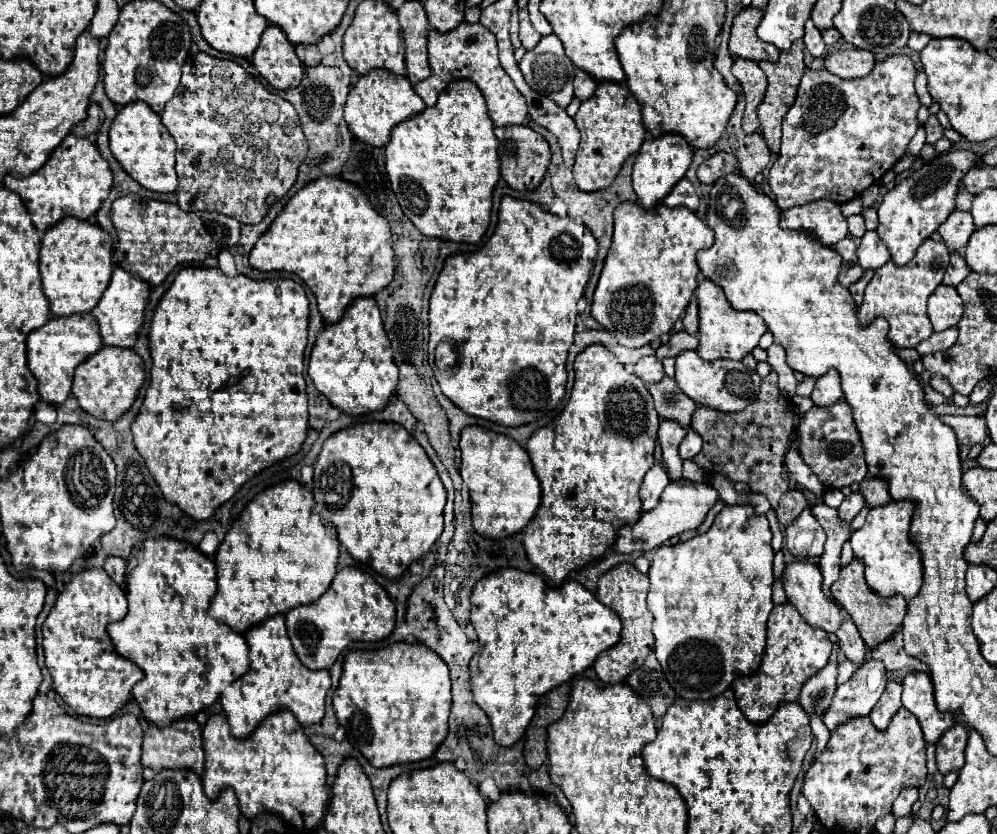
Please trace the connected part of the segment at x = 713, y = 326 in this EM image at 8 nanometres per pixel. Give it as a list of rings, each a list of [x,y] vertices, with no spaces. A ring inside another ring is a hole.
[[[702,280],[696,288],[696,298],[698,298],[698,310],[700,310],[700,332],[698,332],[698,354],[704,360],[718,360],[718,358],[730,358],[730,360],[740,360],[744,354],[752,352],[758,346],[760,336],[768,330],[764,320],[756,314],[756,312],[740,312],[734,310],[726,296],[724,290],[710,282],[710,280]]]

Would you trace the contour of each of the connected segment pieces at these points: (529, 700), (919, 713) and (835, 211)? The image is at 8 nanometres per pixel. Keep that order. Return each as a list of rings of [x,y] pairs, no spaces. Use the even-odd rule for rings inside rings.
[[[504,568],[478,580],[470,600],[470,622],[480,644],[480,650],[470,660],[470,688],[476,704],[490,718],[494,740],[500,746],[512,746],[518,738],[522,738],[542,694],[560,686],[562,682],[568,682],[576,674],[582,674],[594,664],[602,650],[612,648],[620,638],[622,626],[618,614],[598,602],[592,592],[574,580],[564,580],[560,586],[552,586],[540,574]]]
[[[910,672],[904,676],[902,686],[902,706],[918,718],[926,742],[938,744],[942,734],[954,726],[954,718],[938,712],[930,676],[924,672]]]
[[[816,200],[782,212],[780,226],[784,230],[812,230],[824,246],[834,246],[848,236],[848,224],[840,204],[832,200]]]

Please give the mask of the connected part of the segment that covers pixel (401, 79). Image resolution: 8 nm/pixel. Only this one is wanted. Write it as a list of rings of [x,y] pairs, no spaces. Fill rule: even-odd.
[[[372,70],[356,82],[356,86],[350,90],[350,96],[344,106],[344,120],[350,128],[350,132],[358,140],[366,140],[374,146],[384,146],[390,140],[390,130],[410,118],[412,114],[418,114],[426,108],[422,98],[414,92],[412,84],[406,76],[398,76],[390,70]]]

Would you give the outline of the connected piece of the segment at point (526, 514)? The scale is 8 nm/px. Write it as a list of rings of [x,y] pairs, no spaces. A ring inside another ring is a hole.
[[[466,426],[460,432],[460,476],[472,498],[472,524],[486,538],[512,536],[522,530],[540,504],[540,482],[528,452],[510,436],[482,426]]]

